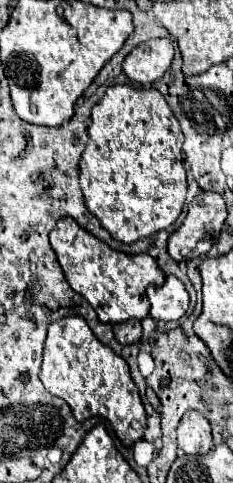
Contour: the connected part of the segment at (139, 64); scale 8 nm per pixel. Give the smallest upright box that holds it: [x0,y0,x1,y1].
[122,38,174,86]

